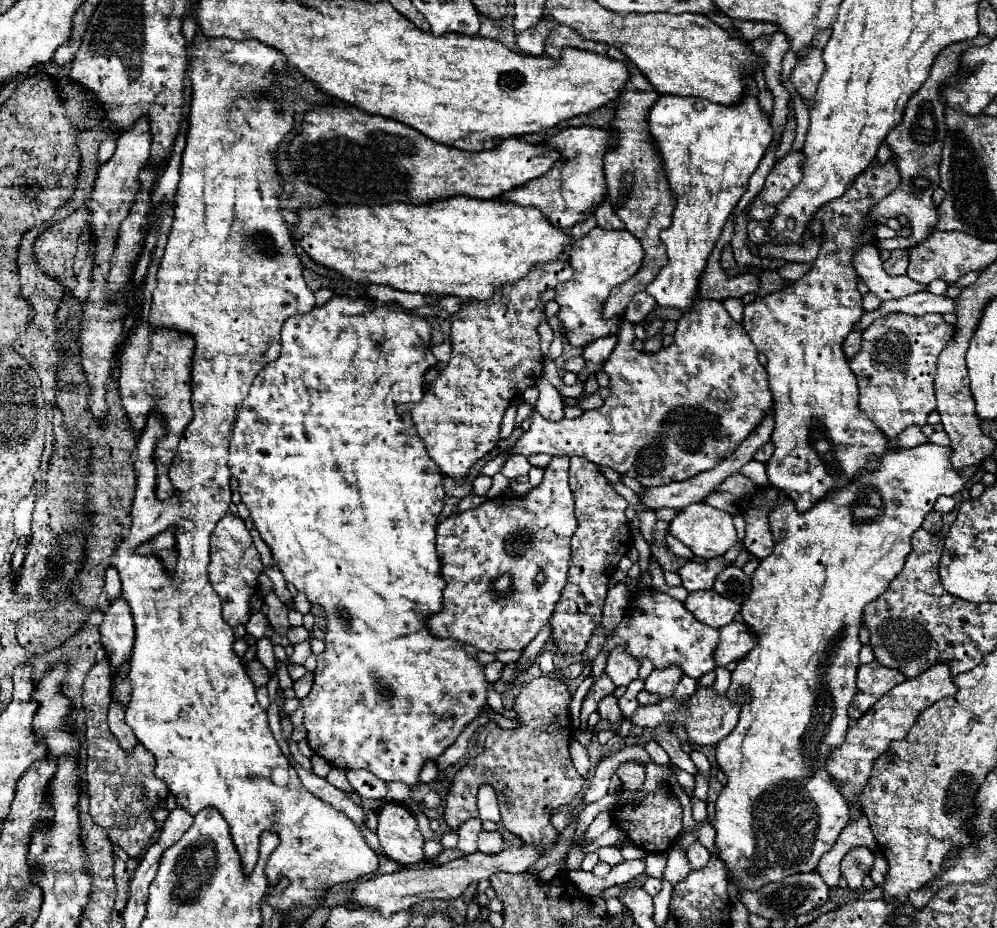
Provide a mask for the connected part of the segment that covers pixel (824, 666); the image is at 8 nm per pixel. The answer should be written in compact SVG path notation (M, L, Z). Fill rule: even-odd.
M926 442L922 446L916 448L900 448L900 450L892 450L886 452L882 456L880 468L872 474L864 472L862 476L858 476L858 480L854 480L850 486L846 486L840 492L830 494L828 498L820 500L818 504L814 504L808 512L800 514L794 506L794 502L786 496L778 498L778 506L770 512L770 526L772 526L772 534L774 534L774 552L764 558L758 566L758 570L752 574L752 588L750 594L740 610L740 618L746 626L750 626L750 632L754 632L756 636L756 646L742 658L738 660L736 670L732 672L732 684L728 688L728 698L736 704L740 704L740 718L736 728L718 742L716 746L716 760L722 768L722 772L726 774L728 782L724 786L724 790L720 792L718 800L716 800L716 812L714 812L714 830L716 830L716 856L726 864L728 870L728 878L734 880L738 892L736 898L740 898L740 894L744 890L758 890L762 886L766 886L768 882L780 882L790 874L796 872L810 872L818 866L820 858L834 846L838 834L842 832L842 828L848 824L850 816L848 816L848 804L842 796L842 792L838 790L838 786L832 784L830 774L826 772L826 760L830 756L830 752L836 748L836 744L842 744L846 738L846 730L848 730L848 714L846 708L854 698L856 692L856 672L858 672L858 652L862 648L860 640L858 640L858 630L862 626L862 610L868 602L876 600L892 582L892 578L896 578L896 574L900 574L900 570L904 568L906 556L910 554L910 538L912 534L922 526L922 520L928 512L932 512L934 502L938 496L954 496L956 492L960 492L972 478L974 474L980 470L978 466L970 466L964 468L964 474L956 474L956 470L952 468L950 462L950 454L952 448L950 446L938 446L932 442ZM744 692L750 694L750 700L744 700Z

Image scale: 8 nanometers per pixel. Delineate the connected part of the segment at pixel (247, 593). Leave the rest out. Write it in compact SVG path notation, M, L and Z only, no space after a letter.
M226 514L216 524L210 536L210 564L208 564L208 578L212 588L218 592L222 600L222 616L226 624L232 628L238 624L246 624L250 618L250 600L256 594L258 576L262 572L260 554L252 542L250 532L244 526L244 520L236 514Z

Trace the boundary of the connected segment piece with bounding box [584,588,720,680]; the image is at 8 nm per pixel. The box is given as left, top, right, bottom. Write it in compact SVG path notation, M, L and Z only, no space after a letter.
M648 588L648 592L634 594L630 608L626 612L630 612L630 616L624 618L624 622L612 636L604 636L602 626L598 626L588 648L584 650L584 660L592 662L600 650L614 650L618 644L626 644L630 656L634 656L638 660L650 658L656 668L666 668L668 664L678 664L684 670L684 674L694 680L700 680L704 674L714 670L712 652L718 644L720 630L698 622L684 608L684 604L678 602L676 598Z

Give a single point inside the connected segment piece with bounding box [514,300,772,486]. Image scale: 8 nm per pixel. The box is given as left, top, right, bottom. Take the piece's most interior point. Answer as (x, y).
(671, 415)

